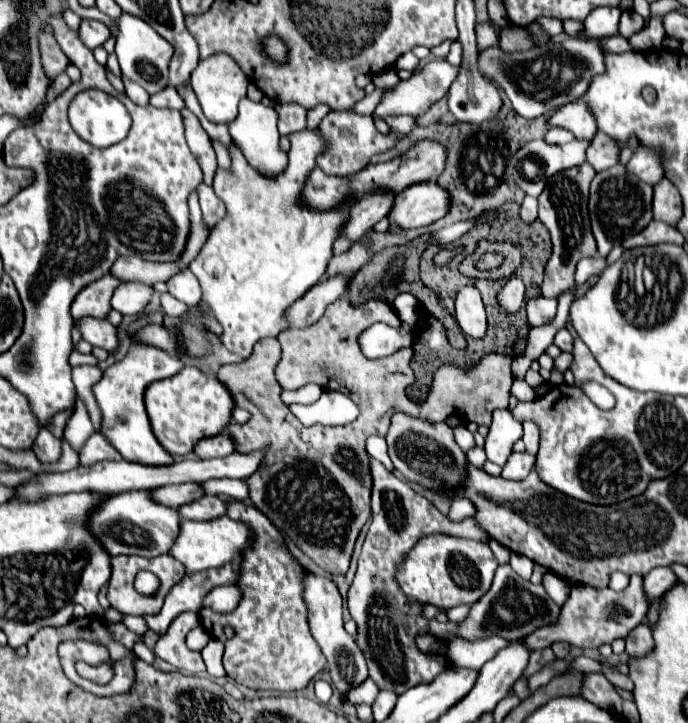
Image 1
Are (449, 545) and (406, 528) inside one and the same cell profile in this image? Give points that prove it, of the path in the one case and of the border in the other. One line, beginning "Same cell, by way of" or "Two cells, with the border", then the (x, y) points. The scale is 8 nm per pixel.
Two cells, with the border (397, 583), (395, 578), (397, 568), (402, 564), (404, 555), (411, 551), (412, 547), (421, 538), (433, 535), (434, 533), (447, 533), (463, 538)

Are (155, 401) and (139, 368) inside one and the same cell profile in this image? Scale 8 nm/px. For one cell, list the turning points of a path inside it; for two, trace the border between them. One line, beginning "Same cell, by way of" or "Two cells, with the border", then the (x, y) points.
Two cells, with the border (176, 459), (156, 439), (152, 431), (148, 412), (146, 411), (144, 397), (146, 389), (152, 383), (173, 377), (185, 367), (186, 362)

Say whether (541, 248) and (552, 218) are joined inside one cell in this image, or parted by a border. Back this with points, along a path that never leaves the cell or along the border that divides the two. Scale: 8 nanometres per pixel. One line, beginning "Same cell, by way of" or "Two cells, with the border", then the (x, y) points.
Two cells, with the border (538, 219), (548, 228), (552, 242), (552, 254), (545, 268), (543, 283), (540, 287), (540, 296)

